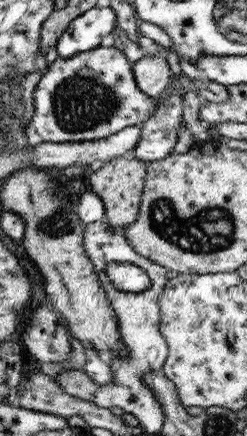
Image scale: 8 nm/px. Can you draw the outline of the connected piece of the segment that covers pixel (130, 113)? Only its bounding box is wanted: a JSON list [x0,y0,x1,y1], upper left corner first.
[31,46,158,142]

